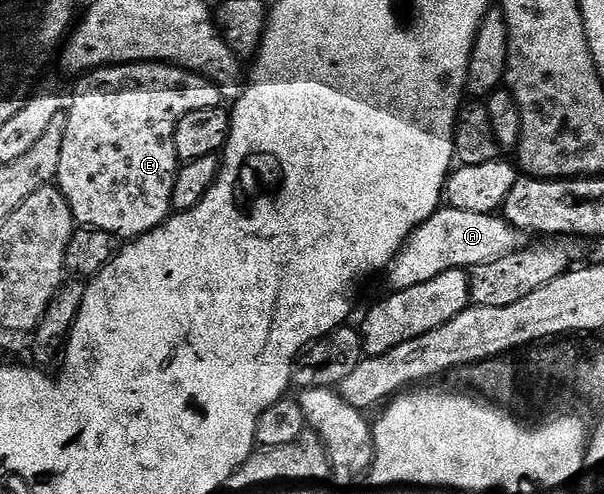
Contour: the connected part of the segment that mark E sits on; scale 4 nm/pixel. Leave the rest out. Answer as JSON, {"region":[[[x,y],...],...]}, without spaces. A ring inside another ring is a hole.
{"region":[[[143,62],[112,64],[87,72],[74,88],[74,97],[65,109],[64,146],[60,146],[60,166],[56,186],[64,194],[79,225],[104,230],[129,242],[158,228],[172,215],[172,186],[180,167],[174,135],[184,114],[200,106],[220,103],[217,83],[177,64]]]}

